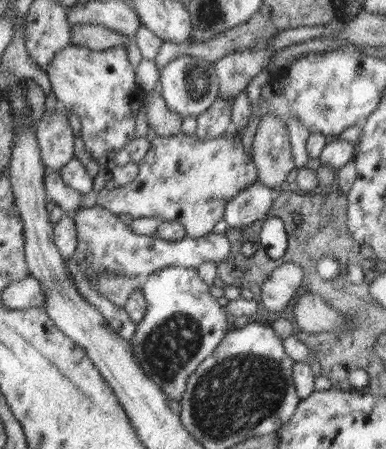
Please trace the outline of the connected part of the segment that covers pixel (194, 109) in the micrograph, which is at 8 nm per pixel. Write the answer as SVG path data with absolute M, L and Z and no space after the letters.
M179 56L160 71L158 88L168 110L182 117L182 120L186 117L197 118L217 100L219 84L215 65L204 62L200 57Z

